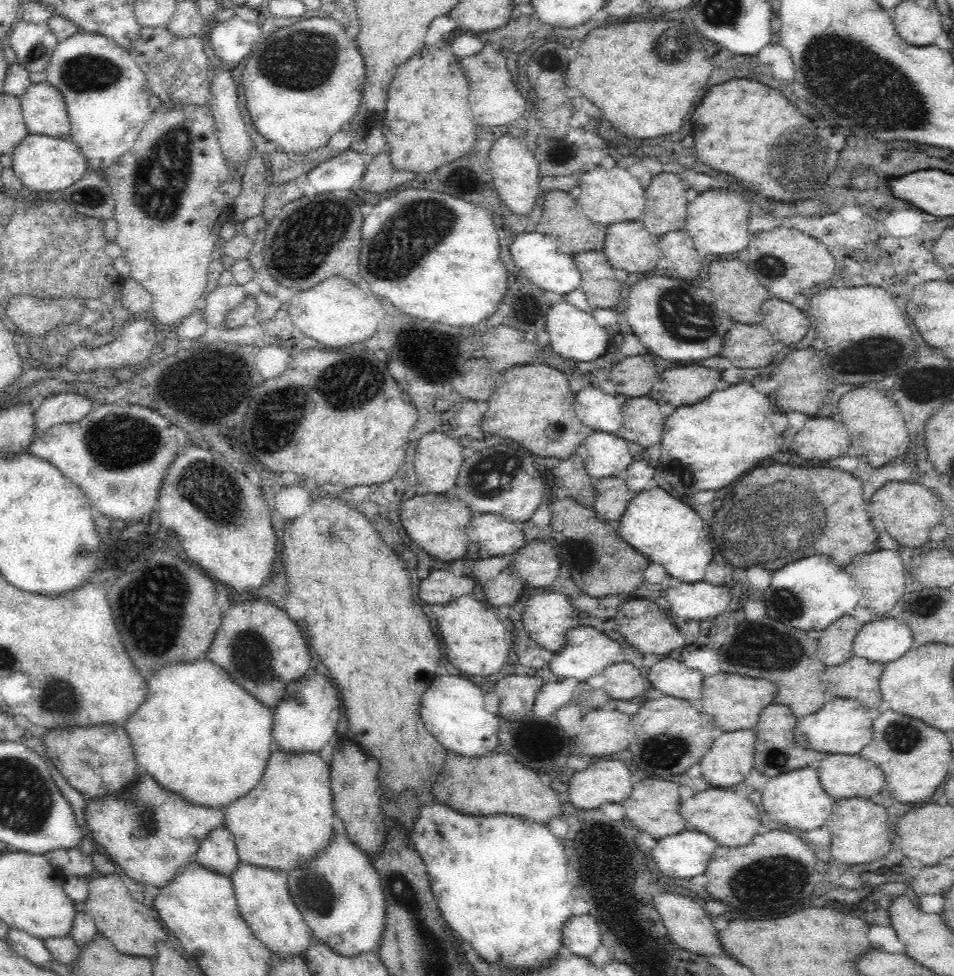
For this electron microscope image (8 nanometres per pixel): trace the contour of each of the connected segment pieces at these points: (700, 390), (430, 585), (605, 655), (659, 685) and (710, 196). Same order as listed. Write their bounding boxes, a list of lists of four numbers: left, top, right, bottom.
[[656,365,721,408],[420,570,474,604],[549,626,624,685],[647,658,702,701],[688,188,750,256]]

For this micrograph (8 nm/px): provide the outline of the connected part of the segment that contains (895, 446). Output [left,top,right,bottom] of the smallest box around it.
[840,388,908,468]

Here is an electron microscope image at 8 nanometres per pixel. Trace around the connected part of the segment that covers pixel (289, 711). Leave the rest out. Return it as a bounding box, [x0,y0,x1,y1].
[273,674,340,755]

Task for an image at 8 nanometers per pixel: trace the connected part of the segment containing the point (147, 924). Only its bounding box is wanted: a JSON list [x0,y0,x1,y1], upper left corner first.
[85,873,168,959]

